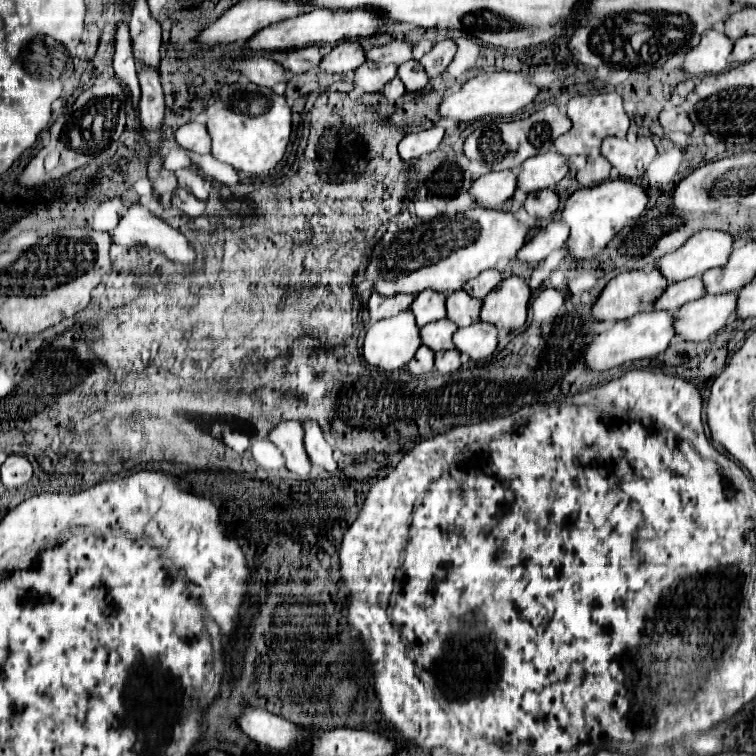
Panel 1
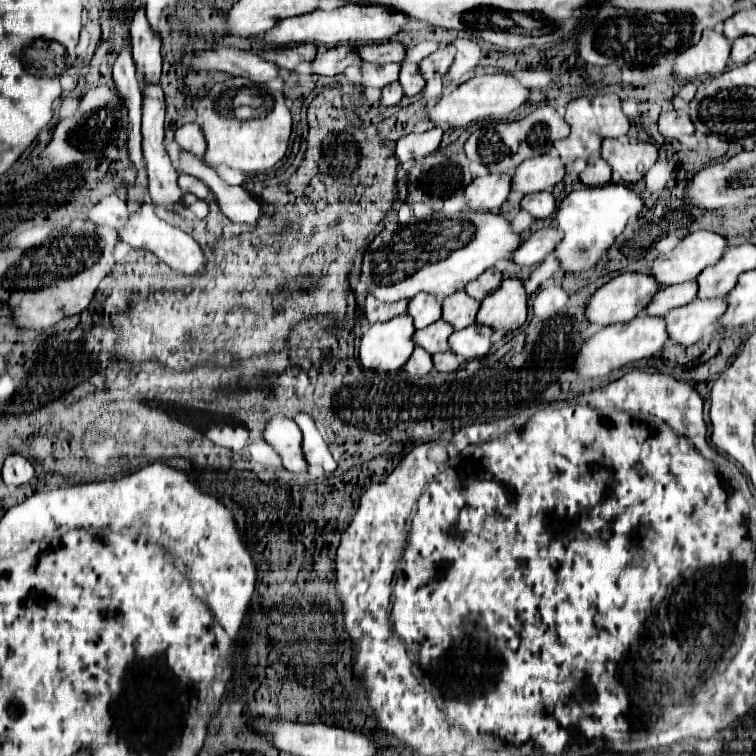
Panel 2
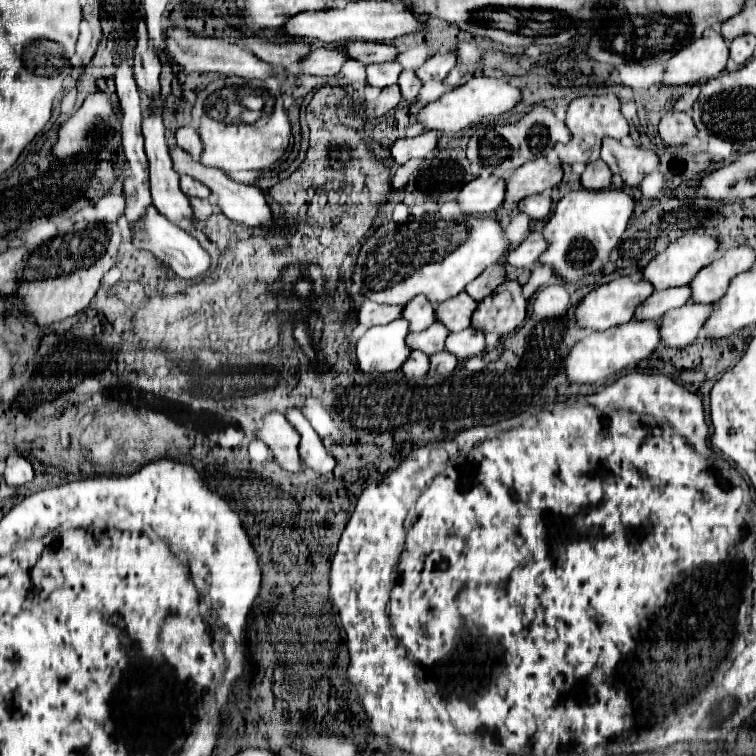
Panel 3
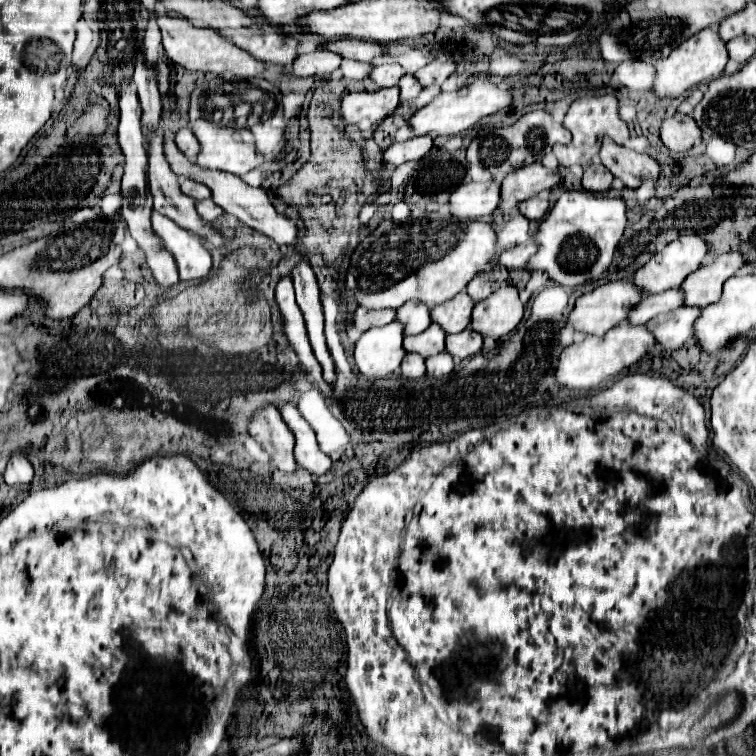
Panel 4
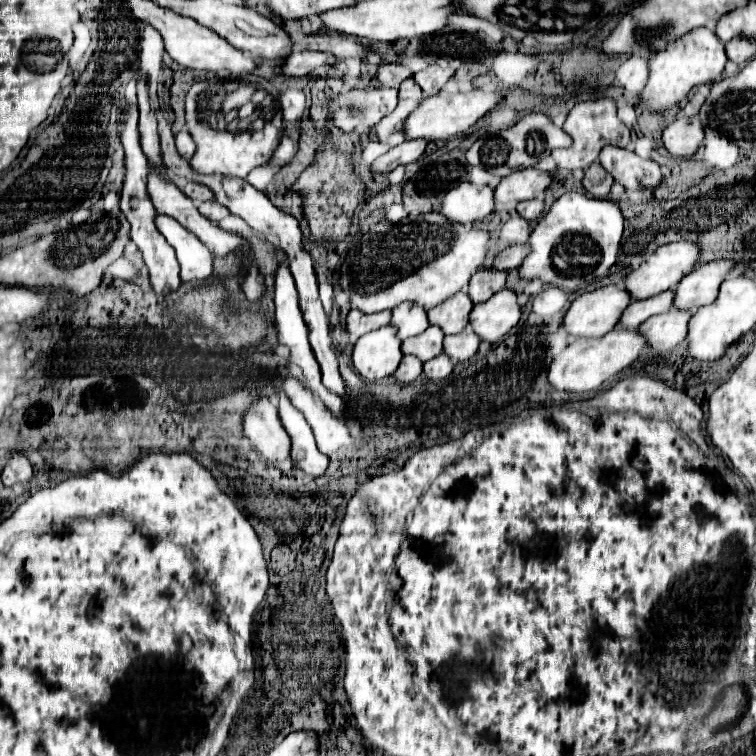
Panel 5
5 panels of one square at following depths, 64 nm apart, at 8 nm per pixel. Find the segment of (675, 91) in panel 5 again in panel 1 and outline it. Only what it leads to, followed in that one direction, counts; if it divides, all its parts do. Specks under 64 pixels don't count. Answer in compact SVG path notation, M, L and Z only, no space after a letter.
M708 30L704 32L700 44L684 56L682 70L686 74L720 74L728 66L732 46L734 42L728 40L728 36Z

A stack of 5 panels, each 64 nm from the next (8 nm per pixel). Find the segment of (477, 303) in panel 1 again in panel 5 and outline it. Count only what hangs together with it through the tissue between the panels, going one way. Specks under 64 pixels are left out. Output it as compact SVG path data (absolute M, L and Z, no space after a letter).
M458 292L444 304L428 310L428 322L430 326L440 326L444 334L458 334L468 324L468 316L472 310L472 300L468 300L468 294Z

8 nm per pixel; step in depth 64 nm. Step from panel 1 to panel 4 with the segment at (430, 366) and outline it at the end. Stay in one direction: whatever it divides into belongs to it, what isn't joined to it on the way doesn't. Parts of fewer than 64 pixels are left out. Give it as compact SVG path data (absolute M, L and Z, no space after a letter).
M406 354L400 366L400 372L404 378L422 378L426 374L426 366L424 366L424 358L422 356L412 356Z

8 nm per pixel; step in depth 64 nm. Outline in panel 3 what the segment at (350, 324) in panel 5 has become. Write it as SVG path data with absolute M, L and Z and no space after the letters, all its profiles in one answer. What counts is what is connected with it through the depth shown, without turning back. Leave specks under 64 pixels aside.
M366 300L358 310L358 322L366 328L388 324L400 318L400 312L402 312L402 306L382 306L382 304L372 304L370 300Z

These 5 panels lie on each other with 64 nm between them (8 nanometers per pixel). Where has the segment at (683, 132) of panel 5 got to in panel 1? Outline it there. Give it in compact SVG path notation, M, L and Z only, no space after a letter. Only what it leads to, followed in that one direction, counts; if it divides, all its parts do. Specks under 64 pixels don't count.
M666 106L660 112L660 126L666 132L684 132L684 134L690 134L692 128L694 128L688 114L682 108L676 108L676 106Z

